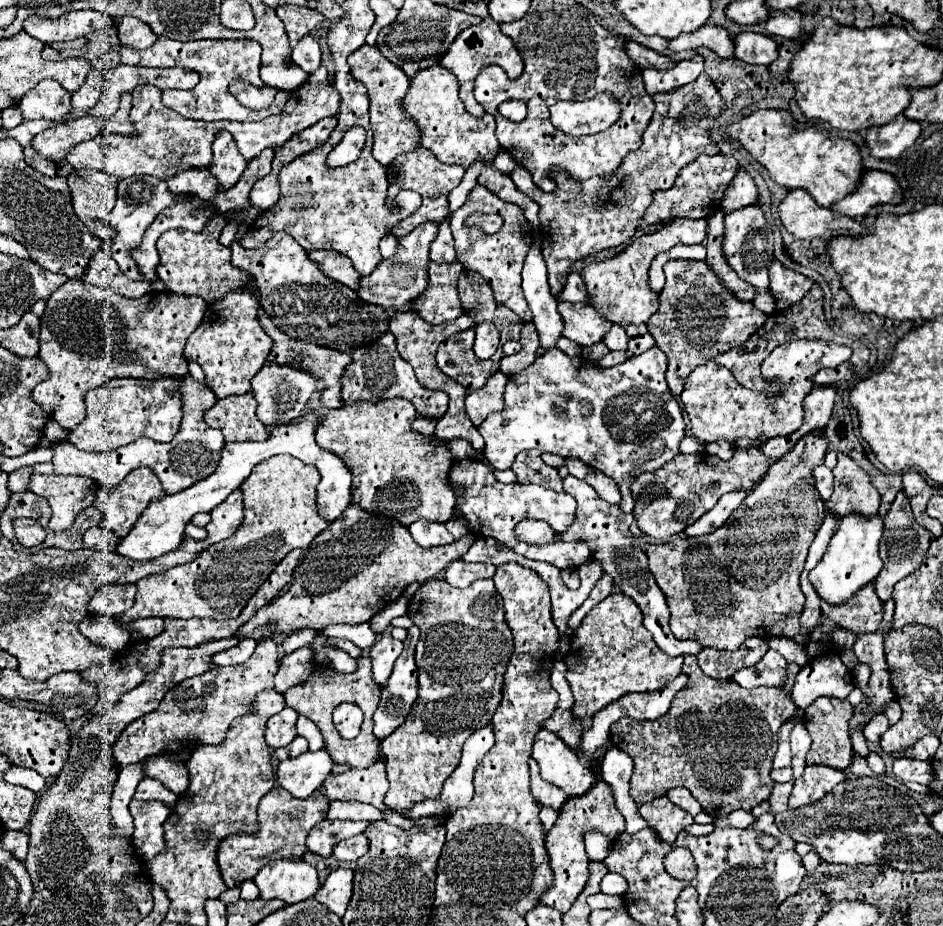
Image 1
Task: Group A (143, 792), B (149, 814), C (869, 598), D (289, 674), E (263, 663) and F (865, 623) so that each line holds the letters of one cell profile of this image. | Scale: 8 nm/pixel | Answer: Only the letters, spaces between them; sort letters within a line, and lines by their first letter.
A
B
C F
D
E

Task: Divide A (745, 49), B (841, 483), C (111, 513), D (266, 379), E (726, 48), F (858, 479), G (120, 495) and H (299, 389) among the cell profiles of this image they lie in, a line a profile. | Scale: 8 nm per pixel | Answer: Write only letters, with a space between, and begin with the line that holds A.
A
B F
C G
D H
E

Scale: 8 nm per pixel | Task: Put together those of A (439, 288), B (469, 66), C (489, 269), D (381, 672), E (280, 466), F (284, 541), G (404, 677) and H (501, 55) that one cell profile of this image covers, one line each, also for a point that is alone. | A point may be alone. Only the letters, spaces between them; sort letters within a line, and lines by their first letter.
A
B H
C
D
E F
G

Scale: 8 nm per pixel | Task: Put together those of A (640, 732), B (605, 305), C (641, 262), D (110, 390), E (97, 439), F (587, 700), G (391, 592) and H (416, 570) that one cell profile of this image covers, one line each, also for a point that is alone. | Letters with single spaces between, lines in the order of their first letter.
A
B C
D E
F
G H

